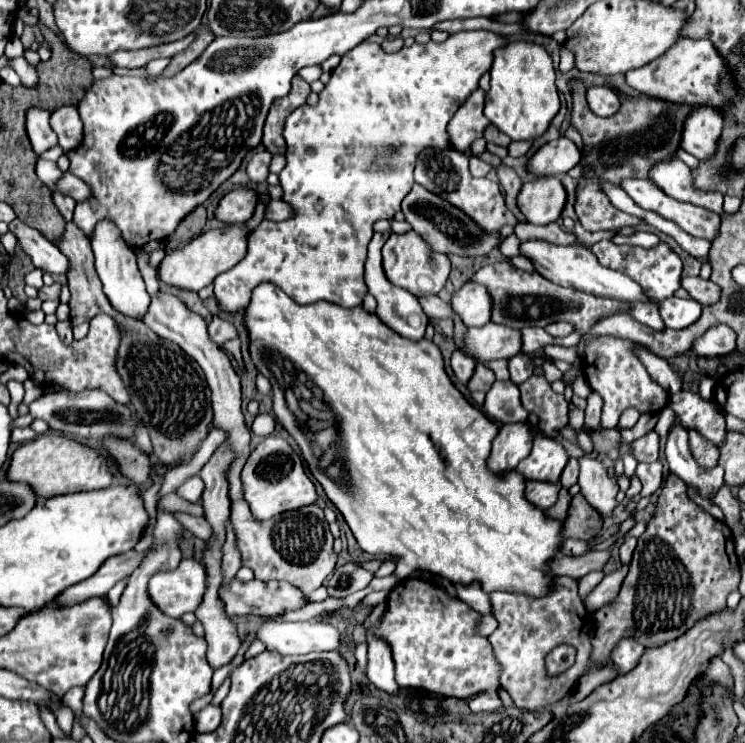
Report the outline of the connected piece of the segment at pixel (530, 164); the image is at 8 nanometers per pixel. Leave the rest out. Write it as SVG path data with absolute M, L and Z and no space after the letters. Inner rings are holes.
M566 136L552 140L538 148L534 156L528 158L526 170L532 176L556 176L564 174L580 162L580 150Z

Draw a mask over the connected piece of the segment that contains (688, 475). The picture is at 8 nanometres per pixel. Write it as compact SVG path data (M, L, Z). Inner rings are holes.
M676 416L668 442L666 442L666 460L670 466L670 472L678 474L690 488L696 490L698 496L702 496L708 502L714 502L714 494L720 486L724 486L724 470L722 466L714 466L714 470L702 470L698 466L696 458L690 454L690 440L688 432L682 426L680 418Z

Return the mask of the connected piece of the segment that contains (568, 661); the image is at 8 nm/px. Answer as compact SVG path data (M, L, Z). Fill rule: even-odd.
M568 644L556 646L546 656L546 672L548 672L548 676L558 676L558 674L566 672L574 664L574 656L576 656L576 650L572 646L568 646Z

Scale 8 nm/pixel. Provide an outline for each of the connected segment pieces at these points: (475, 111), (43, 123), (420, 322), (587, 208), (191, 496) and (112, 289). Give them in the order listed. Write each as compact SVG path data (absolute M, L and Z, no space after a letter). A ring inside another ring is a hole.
M474 90L472 96L458 108L454 118L448 124L448 134L452 146L460 152L470 150L472 142L484 136L488 128L488 118L484 116L484 90Z
M30 108L26 112L26 132L28 132L30 144L32 144L36 154L42 154L50 146L56 144L56 134L52 132L52 128L48 124L48 118L50 118L48 110Z
M376 232L374 238L370 240L368 244L368 260L366 260L366 274L364 274L364 282L368 286L368 292L378 300L378 308L376 308L376 314L378 318L382 318L382 322L386 322L386 326L390 326L392 330L396 330L400 336L408 338L408 340L422 340L424 338L424 332L426 332L426 326L428 326L428 316L424 314L418 298L406 290L398 290L398 286L390 284L382 272L382 256L380 256L380 250L386 242L388 234L382 234L382 232Z
M582 180L578 186L578 200L576 200L576 214L580 224L594 232L594 230L618 230L622 226L638 224L636 216L624 214L610 204L606 194L598 188L598 184L590 180Z
M192 476L192 478L188 478L176 492L178 492L182 498L190 500L190 502L198 502L198 500L200 500L200 494L202 494L202 488L204 488L204 482L200 480L200 476Z
M108 220L98 222L96 232L90 238L90 242L92 242L94 256L96 256L96 272L98 272L100 280L102 280L102 284L104 284L104 294L108 296L110 304L120 314L130 316L134 320L142 320L142 314L146 314L146 308L150 306L150 294L146 292L146 286L144 286L142 274L138 270L134 252L122 242L118 228Z

